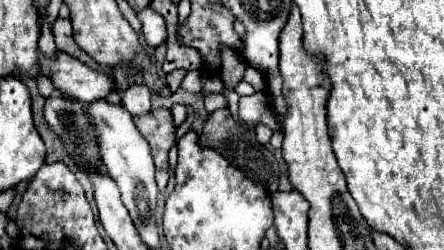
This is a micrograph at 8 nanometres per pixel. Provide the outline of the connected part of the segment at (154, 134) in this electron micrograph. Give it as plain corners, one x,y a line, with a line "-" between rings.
157,108
143,116
135,116
135,126
141,132
141,136
149,142
155,166
167,170
167,154
175,142
175,126
171,112
165,108

